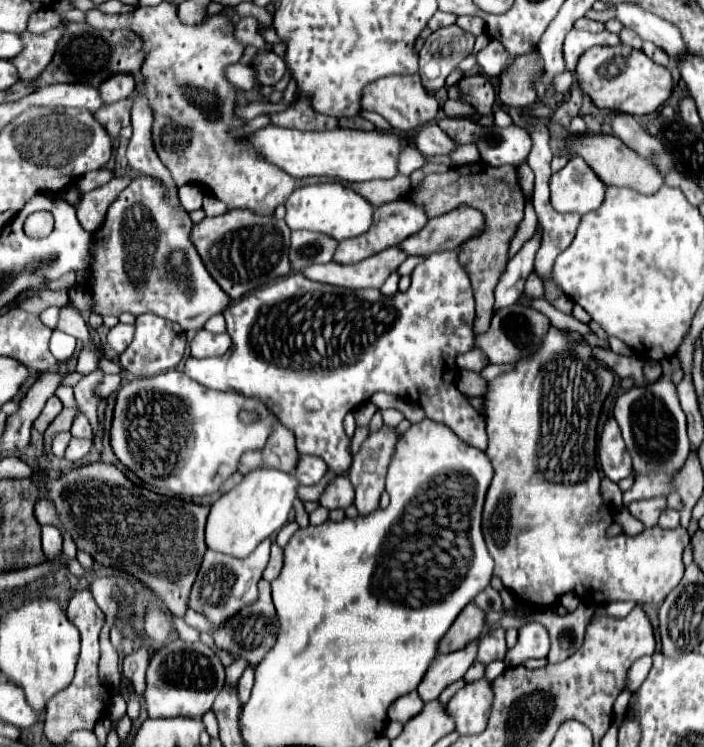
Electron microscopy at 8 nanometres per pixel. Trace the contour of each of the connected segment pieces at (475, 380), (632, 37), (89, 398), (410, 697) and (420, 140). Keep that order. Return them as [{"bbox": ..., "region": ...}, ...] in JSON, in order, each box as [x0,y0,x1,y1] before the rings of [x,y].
[{"bbox":[457,369,487,397],"region":[[[461,369],[457,380],[458,389],[465,395],[482,397],[487,392],[487,381],[478,373]]]},{"bbox":[619,29,643,49],"region":[[[623,29],[619,37],[621,37],[621,41],[623,41],[625,45],[631,45],[633,49],[641,49],[641,43],[643,43],[643,41],[639,39],[639,35],[637,35],[635,31],[631,31],[631,29]]]},{"bbox":[73,369,103,409],"region":[[[97,369],[95,373],[83,377],[73,389],[75,389],[75,401],[79,403],[79,409],[97,409],[97,399],[91,391],[91,387],[95,387],[99,383],[99,379],[103,377],[103,373]]]},{"bbox":[389,691,423,723],"region":[[[411,691],[399,699],[395,699],[391,703],[391,709],[389,709],[389,719],[391,721],[399,721],[399,723],[407,723],[411,717],[415,717],[415,713],[419,713],[423,709],[423,701],[421,697],[417,695],[417,691]]]},{"bbox":[415,123,459,155],"region":[[[427,123],[417,131],[415,143],[421,153],[427,155],[449,155],[453,153],[459,145],[453,141],[443,129],[437,127],[437,123]]]}]

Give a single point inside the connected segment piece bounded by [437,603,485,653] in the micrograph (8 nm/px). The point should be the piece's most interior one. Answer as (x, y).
(468, 625)

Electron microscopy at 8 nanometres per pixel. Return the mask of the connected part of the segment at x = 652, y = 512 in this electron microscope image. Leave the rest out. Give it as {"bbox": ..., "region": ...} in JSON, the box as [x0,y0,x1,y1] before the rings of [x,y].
{"bbox":[629,497,667,527],"region":[[[653,497],[653,499],[641,499],[629,505],[629,511],[635,519],[639,519],[645,527],[655,527],[661,511],[667,507],[665,497]]]}

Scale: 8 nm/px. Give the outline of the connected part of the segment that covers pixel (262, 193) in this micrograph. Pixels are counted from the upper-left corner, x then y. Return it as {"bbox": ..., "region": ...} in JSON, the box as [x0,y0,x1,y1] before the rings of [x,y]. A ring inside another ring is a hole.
{"bbox":[85,1,297,215],"region":[[[167,1],[119,15],[89,9],[85,11],[85,23],[93,29],[129,29],[141,35],[145,47],[145,61],[141,65],[141,73],[145,75],[143,89],[155,111],[153,145],[163,165],[171,171],[173,181],[179,187],[187,183],[205,185],[227,209],[249,209],[259,215],[273,215],[275,207],[283,205],[295,191],[297,179],[267,165],[267,161],[247,147],[249,135],[229,135],[229,131],[241,127],[241,123],[233,115],[235,91],[225,79],[223,67],[239,61],[245,45],[235,41],[229,19],[215,15],[199,25],[183,25],[175,9],[177,7]],[[173,97],[181,97],[181,103],[173,103]]]}

